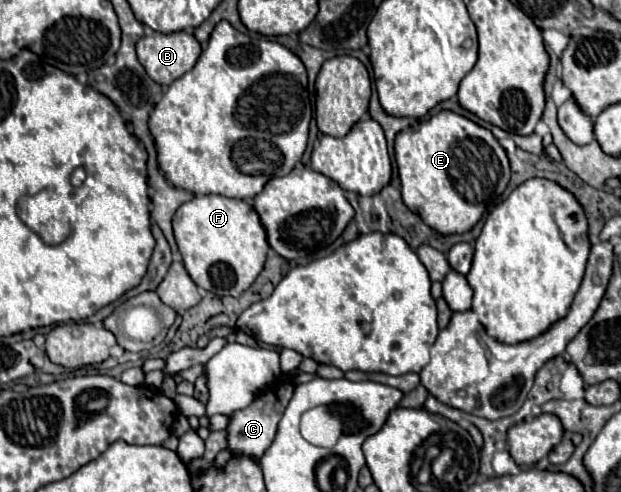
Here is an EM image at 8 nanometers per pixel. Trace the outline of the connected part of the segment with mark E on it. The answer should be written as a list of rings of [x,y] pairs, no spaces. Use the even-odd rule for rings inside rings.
[[[440,111],[428,121],[422,121],[398,133],[398,137],[394,139],[394,155],[396,155],[398,175],[402,181],[404,205],[412,213],[416,213],[428,227],[432,227],[436,233],[442,235],[470,231],[488,209],[488,199],[492,189],[496,187],[496,197],[498,197],[504,191],[504,183],[508,181],[510,163],[506,151],[500,147],[496,137],[486,127],[480,127],[478,123],[452,111]]]

